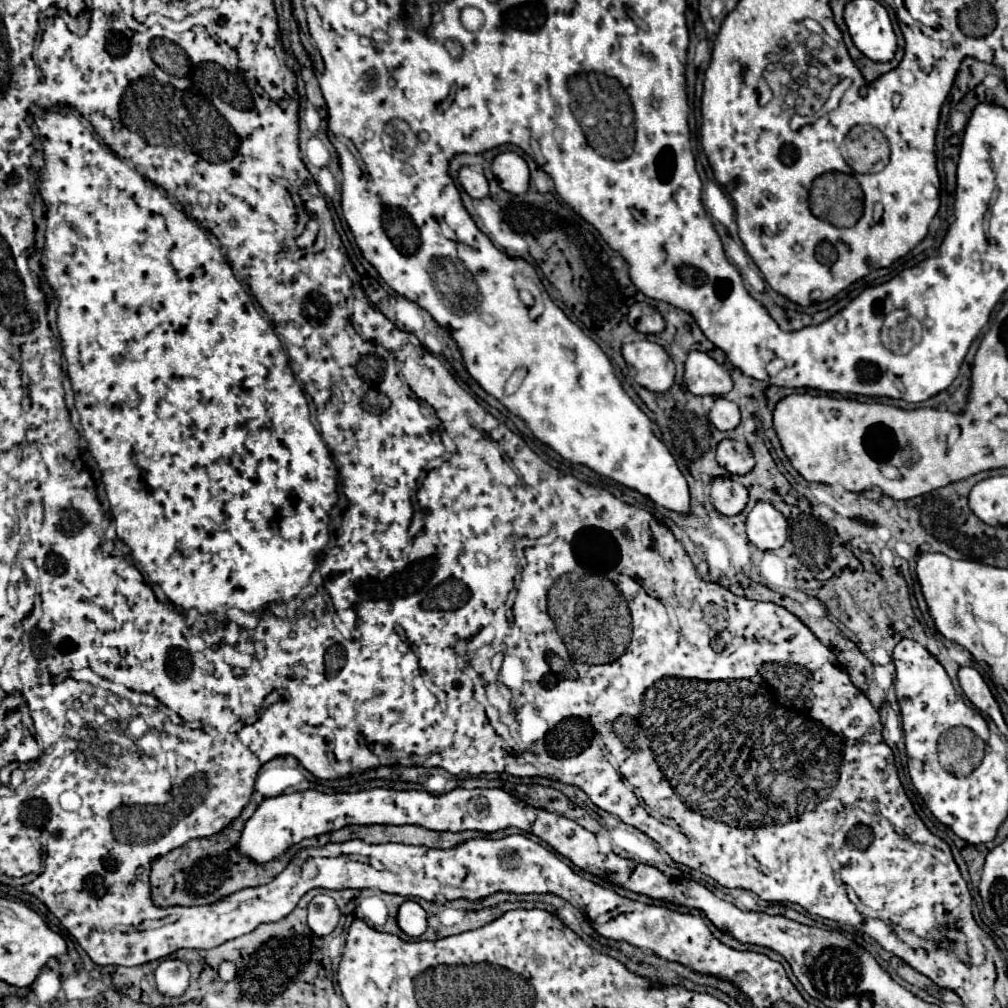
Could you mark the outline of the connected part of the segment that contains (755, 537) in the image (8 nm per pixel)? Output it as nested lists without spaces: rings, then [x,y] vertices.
[[[759,501],[747,515],[747,535],[759,549],[779,549],[787,539],[785,517],[765,501]]]

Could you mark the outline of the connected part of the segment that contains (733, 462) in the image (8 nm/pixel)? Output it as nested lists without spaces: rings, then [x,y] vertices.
[[[723,439],[717,445],[717,463],[733,475],[745,475],[753,469],[755,459],[753,459],[753,453],[747,447],[747,443]]]

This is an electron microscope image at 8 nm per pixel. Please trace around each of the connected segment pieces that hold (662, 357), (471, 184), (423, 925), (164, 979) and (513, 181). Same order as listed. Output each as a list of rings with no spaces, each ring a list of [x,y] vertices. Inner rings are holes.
[[[647,339],[623,345],[623,357],[635,371],[635,381],[649,391],[663,393],[671,389],[675,379],[675,365],[665,349]]]
[[[461,167],[459,171],[459,181],[463,185],[463,189],[473,197],[473,199],[483,199],[489,195],[489,183],[485,179],[485,175],[471,171],[469,167]]]
[[[405,901],[399,907],[399,915],[397,915],[399,927],[409,935],[409,937],[419,937],[425,933],[427,929],[427,915],[423,911],[423,907],[417,901]]]
[[[165,959],[155,971],[157,987],[167,997],[179,997],[189,985],[189,969],[179,959]]]
[[[513,151],[497,155],[491,165],[491,171],[497,177],[499,185],[513,195],[521,195],[529,189],[529,167],[525,159]]]

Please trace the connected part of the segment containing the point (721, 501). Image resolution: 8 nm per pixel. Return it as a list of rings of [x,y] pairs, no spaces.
[[[717,477],[711,487],[711,503],[723,515],[739,515],[749,499],[747,487],[729,477]]]

